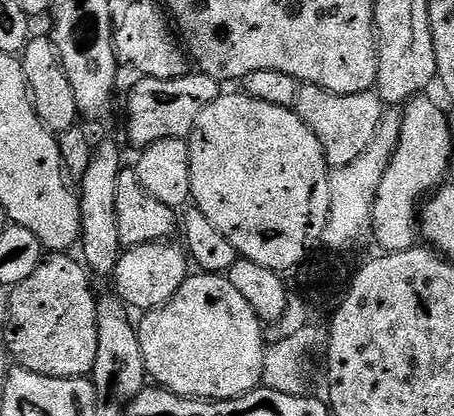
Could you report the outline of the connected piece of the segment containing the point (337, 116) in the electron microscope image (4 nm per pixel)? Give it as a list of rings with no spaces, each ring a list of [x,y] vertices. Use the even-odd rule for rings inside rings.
[[[306,84],[301,85],[295,106],[299,119],[303,119],[303,123],[311,127],[315,139],[319,139],[330,170],[347,167],[369,150],[369,145],[375,139],[376,128],[379,127],[386,110],[385,102],[375,91],[339,95],[318,85]]]

